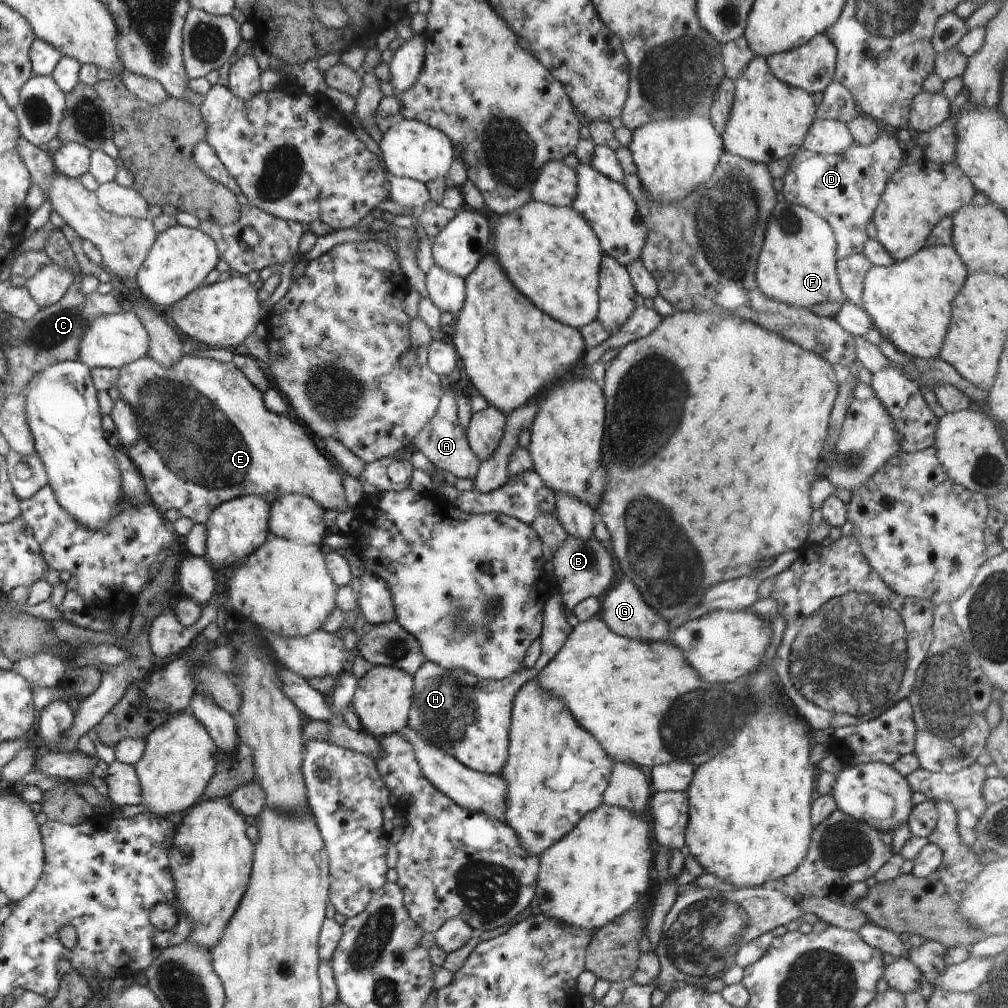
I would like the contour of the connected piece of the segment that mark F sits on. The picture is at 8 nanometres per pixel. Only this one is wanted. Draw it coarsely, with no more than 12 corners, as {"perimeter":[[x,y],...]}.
{"perimeter":[[781,201],[755,281],[809,309],[846,302],[830,225]]}

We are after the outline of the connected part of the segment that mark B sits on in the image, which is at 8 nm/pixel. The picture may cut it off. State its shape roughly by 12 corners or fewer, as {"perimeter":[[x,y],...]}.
{"perimeter":[[568,535],[554,550],[557,591],[570,610],[611,588],[610,548]]}

